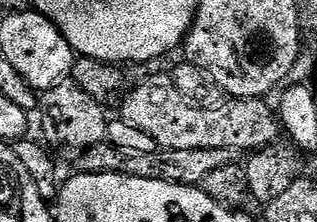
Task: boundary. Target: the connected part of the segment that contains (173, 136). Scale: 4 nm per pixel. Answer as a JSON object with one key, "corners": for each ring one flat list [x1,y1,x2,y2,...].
{"corners":[[167,75,143,81,134,89,135,86,122,98,118,116,129,127,136,128,147,141,156,141,159,149,255,151,276,142,278,135,281,135,276,110,272,106,270,109,263,99,231,99,219,108,199,110,182,97,181,91]]}

